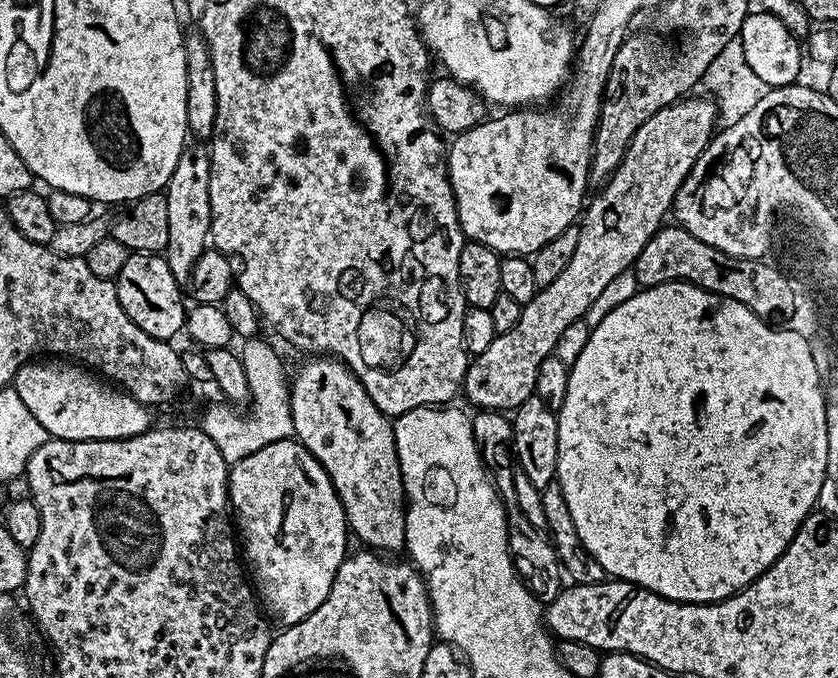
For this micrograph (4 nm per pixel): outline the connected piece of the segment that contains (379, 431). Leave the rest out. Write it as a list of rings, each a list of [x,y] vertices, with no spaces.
[[[312,358],[308,365],[291,381],[292,417],[294,436],[305,450],[326,470],[340,504],[344,507],[344,518],[351,535],[361,540],[361,545],[380,554],[401,551],[406,534],[406,497],[404,479],[396,453],[396,433],[389,417],[374,406],[366,394],[362,382],[346,365],[335,358]]]

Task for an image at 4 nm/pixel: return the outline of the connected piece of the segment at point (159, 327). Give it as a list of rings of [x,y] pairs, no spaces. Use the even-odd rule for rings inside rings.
[[[154,252],[129,254],[114,283],[118,302],[122,302],[122,310],[126,310],[129,318],[142,330],[146,330],[150,338],[172,342],[175,341],[176,335],[184,332],[185,293],[182,291],[182,285],[175,281],[163,255]]]

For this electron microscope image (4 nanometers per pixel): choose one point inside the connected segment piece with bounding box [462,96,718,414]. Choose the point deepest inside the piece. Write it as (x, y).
(614, 227)

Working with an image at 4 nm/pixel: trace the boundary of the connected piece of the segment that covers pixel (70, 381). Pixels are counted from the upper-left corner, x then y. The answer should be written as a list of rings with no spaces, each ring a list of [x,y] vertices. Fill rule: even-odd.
[[[29,362],[18,370],[14,387],[18,398],[57,440],[125,440],[149,431],[149,409],[76,362]]]

